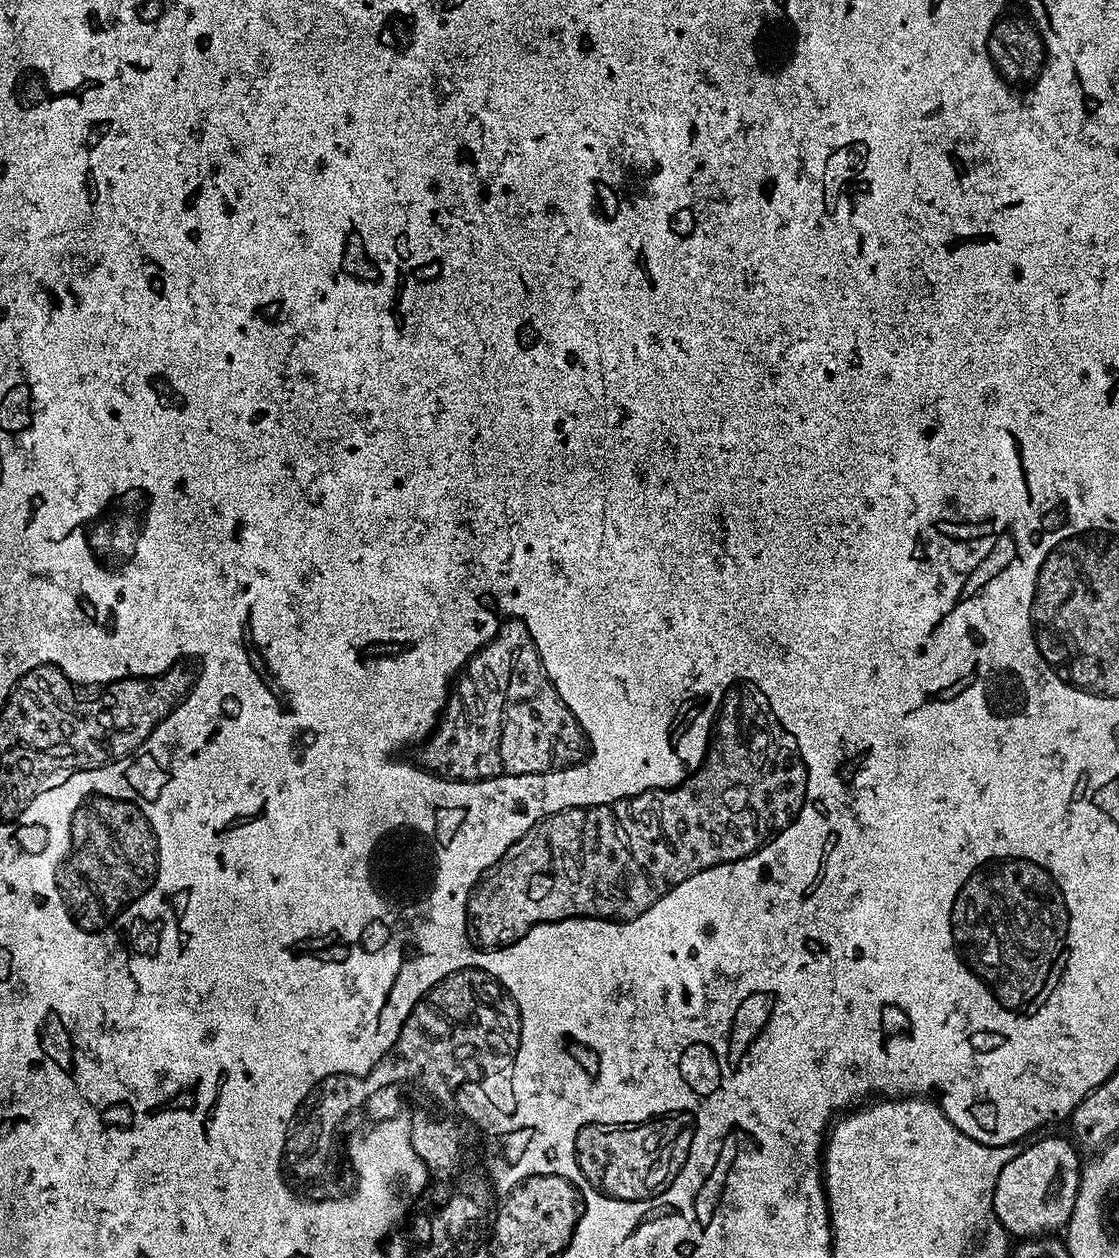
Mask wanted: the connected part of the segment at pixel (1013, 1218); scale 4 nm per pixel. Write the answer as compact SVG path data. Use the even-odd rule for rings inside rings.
M1044 1136L1033 1139L1029 1148L1020 1148L998 1174L992 1195L992 1210L1004 1231L1016 1238L1039 1238L1056 1234L1067 1225L1080 1189L1081 1153L1071 1139Z

